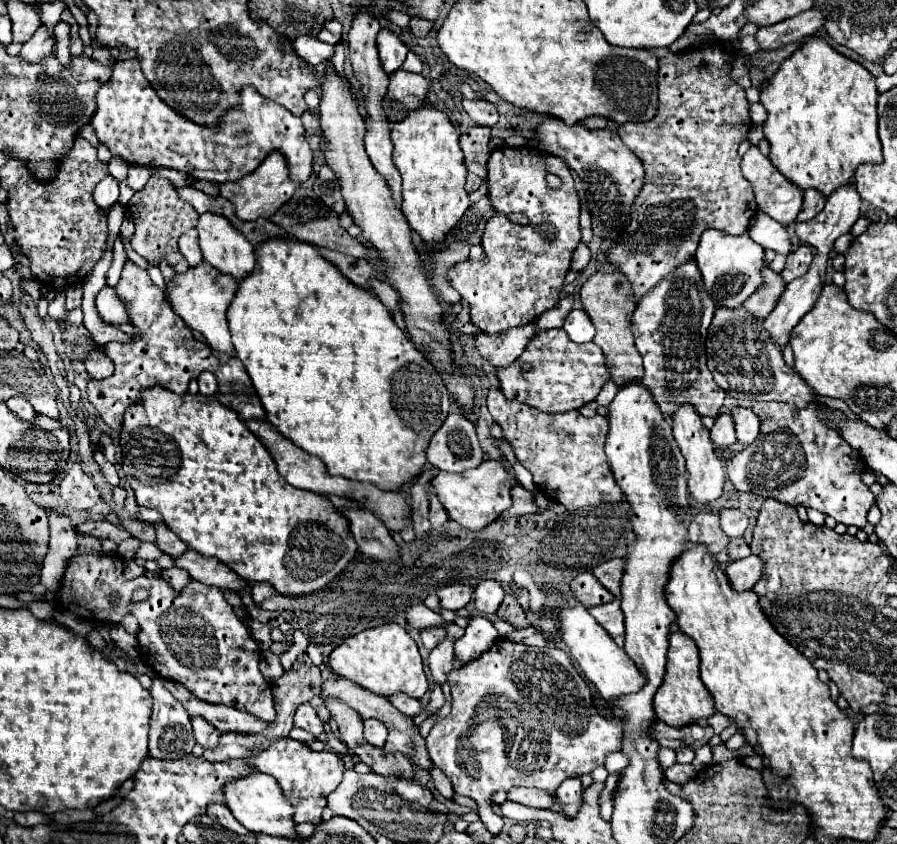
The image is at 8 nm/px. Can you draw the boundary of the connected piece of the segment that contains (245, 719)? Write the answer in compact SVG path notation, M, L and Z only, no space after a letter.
M164 680L164 686L172 692L172 696L176 696L176 700L180 700L180 704L188 710L188 714L194 716L204 716L204 720L208 720L214 728L218 728L220 732L262 732L268 724L250 716L248 712L236 710L236 708L228 708L228 706L218 706L218 704L210 704L204 700L196 700L196 696L192 696L182 684L176 684L172 680Z

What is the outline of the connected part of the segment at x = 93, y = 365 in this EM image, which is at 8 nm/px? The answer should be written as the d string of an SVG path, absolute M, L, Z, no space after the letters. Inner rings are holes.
M100 351L90 352L85 360L84 364L87 372L94 379L104 379L111 376L114 372L114 364L105 355L102 355Z

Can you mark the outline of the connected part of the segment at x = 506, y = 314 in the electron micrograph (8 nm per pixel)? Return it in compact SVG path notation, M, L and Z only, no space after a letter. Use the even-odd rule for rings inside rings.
M502 148L492 152L488 160L488 196L494 204L496 216L488 220L482 236L482 248L486 252L486 258L482 262L464 260L456 264L448 274L448 282L460 292L462 300L470 304L472 322L486 334L498 334L514 326L536 322L542 312L554 308L554 304L560 300L560 290L564 286L566 272L570 270L572 254L582 240L578 224L580 200L574 188L570 168L564 164L564 160L538 148ZM548 174L556 174L562 180L562 186L550 188L546 182ZM510 212L524 212L530 224L520 226L510 222L506 218L506 214Z

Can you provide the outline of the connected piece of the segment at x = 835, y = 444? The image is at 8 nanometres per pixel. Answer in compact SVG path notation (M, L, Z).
M772 402L772 408L764 408L764 404L754 404L752 412L760 418L760 436L764 440L756 440L744 450L736 452L726 466L728 478L734 484L736 490L740 492L752 492L760 498L774 498L782 504L788 506L806 506L806 508L816 508L826 516L832 516L836 522L842 522L846 526L858 526L862 528L866 524L866 514L874 506L874 494L868 490L868 486L862 482L862 472L866 470L864 460L860 458L858 452L854 452L848 442L844 442L842 436L838 436L836 430L826 428L816 412L816 404L810 408L798 410L794 406L788 406L784 402Z

